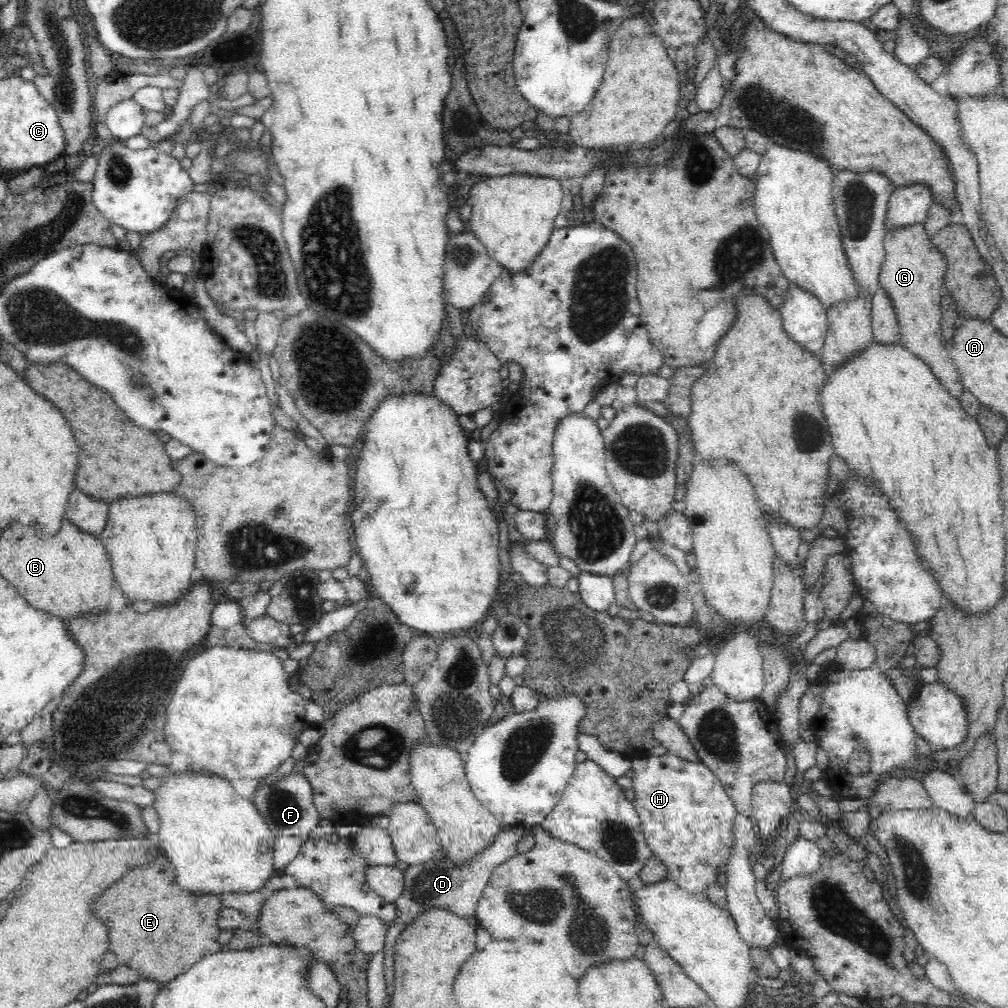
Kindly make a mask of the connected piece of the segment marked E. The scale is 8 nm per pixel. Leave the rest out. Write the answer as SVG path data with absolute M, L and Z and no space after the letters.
M162 849L156 860L146 864L146 872L132 870L125 874L94 902L92 908L102 916L108 928L110 950L132 970L138 970L141 979L156 980L162 986L182 974L182 970L188 970L206 956L206 952L214 954L226 948L218 942L222 931L217 923L224 908L222 900L180 890Z

